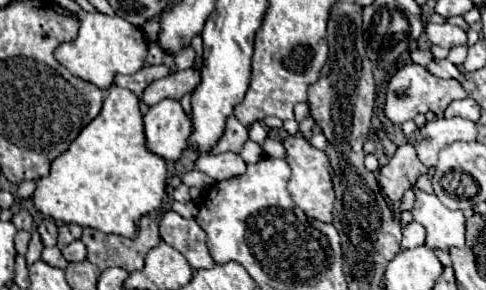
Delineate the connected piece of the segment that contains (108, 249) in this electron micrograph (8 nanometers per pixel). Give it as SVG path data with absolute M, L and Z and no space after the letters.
M143 216L135 240L105 234L93 228L83 228L81 242L87 246L87 260L95 264L99 270L119 266L131 274L143 268L147 252L161 242L161 236L159 224L149 216Z

